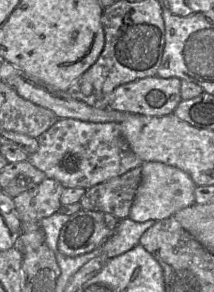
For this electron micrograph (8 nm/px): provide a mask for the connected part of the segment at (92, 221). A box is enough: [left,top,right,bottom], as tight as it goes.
[58,209,119,257]

